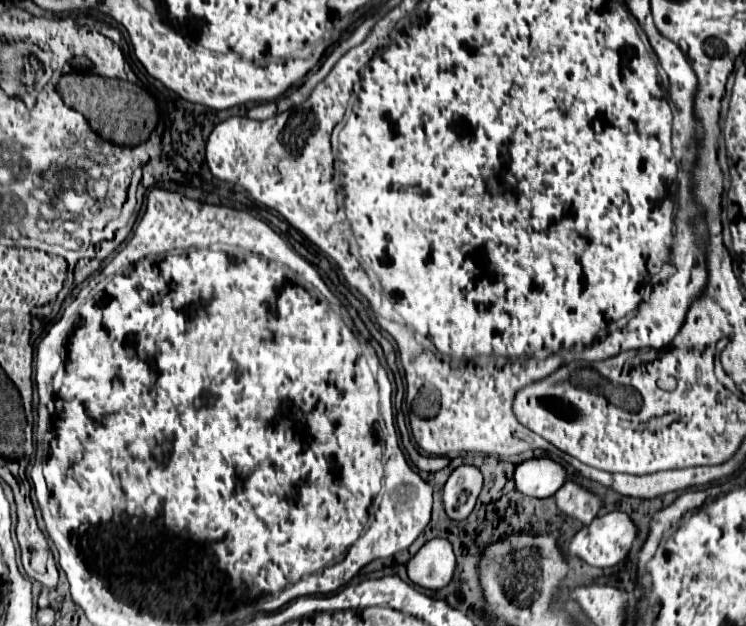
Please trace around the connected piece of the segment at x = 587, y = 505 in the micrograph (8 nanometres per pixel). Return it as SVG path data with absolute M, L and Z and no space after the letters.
M565 482L553 498L555 498L557 508L563 514L583 522L585 526L589 526L589 522L593 522L593 518L599 512L599 506L601 506L601 500L597 496L583 490L575 482Z

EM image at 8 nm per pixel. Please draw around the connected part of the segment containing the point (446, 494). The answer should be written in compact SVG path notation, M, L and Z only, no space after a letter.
M459 466L443 488L443 508L451 520L465 520L481 492L481 472L475 466Z

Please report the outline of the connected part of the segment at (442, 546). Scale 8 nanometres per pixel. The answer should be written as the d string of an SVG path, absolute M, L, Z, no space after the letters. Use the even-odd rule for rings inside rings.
M429 540L409 562L409 580L421 588L439 590L447 586L455 572L455 554L449 540Z

